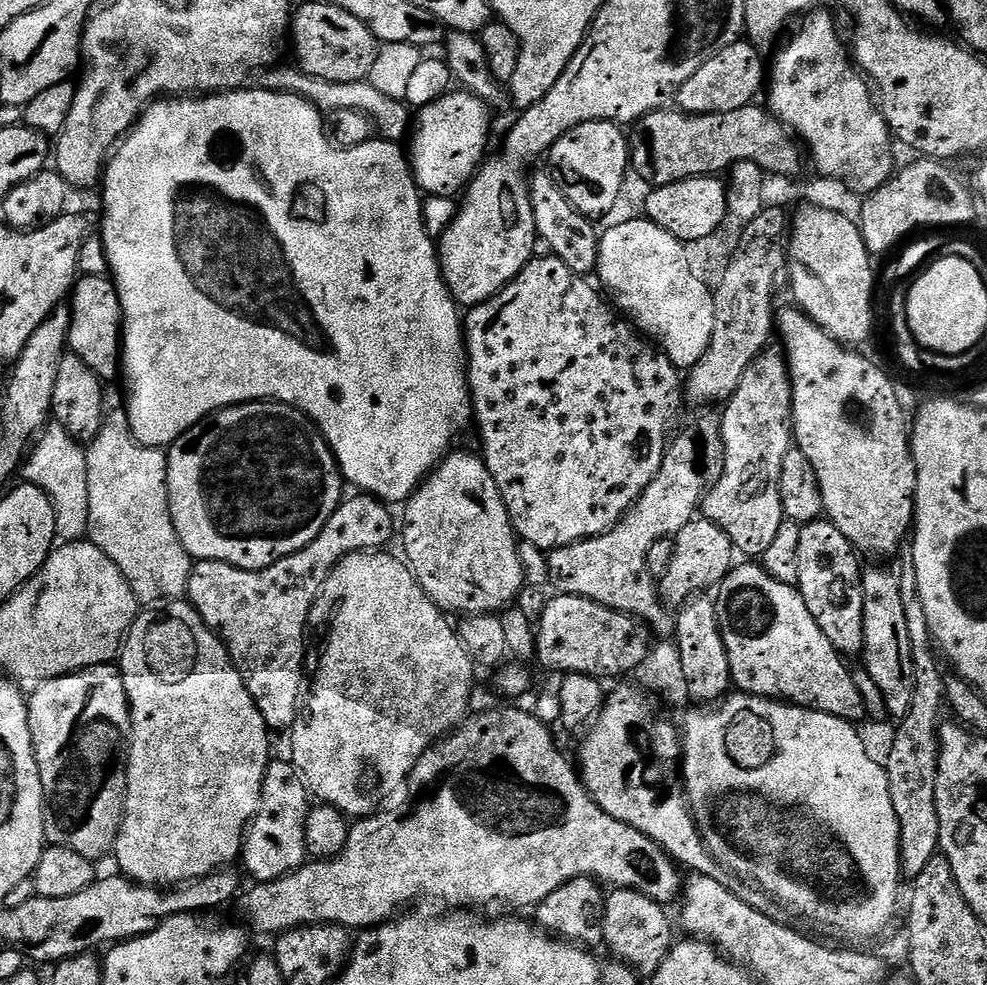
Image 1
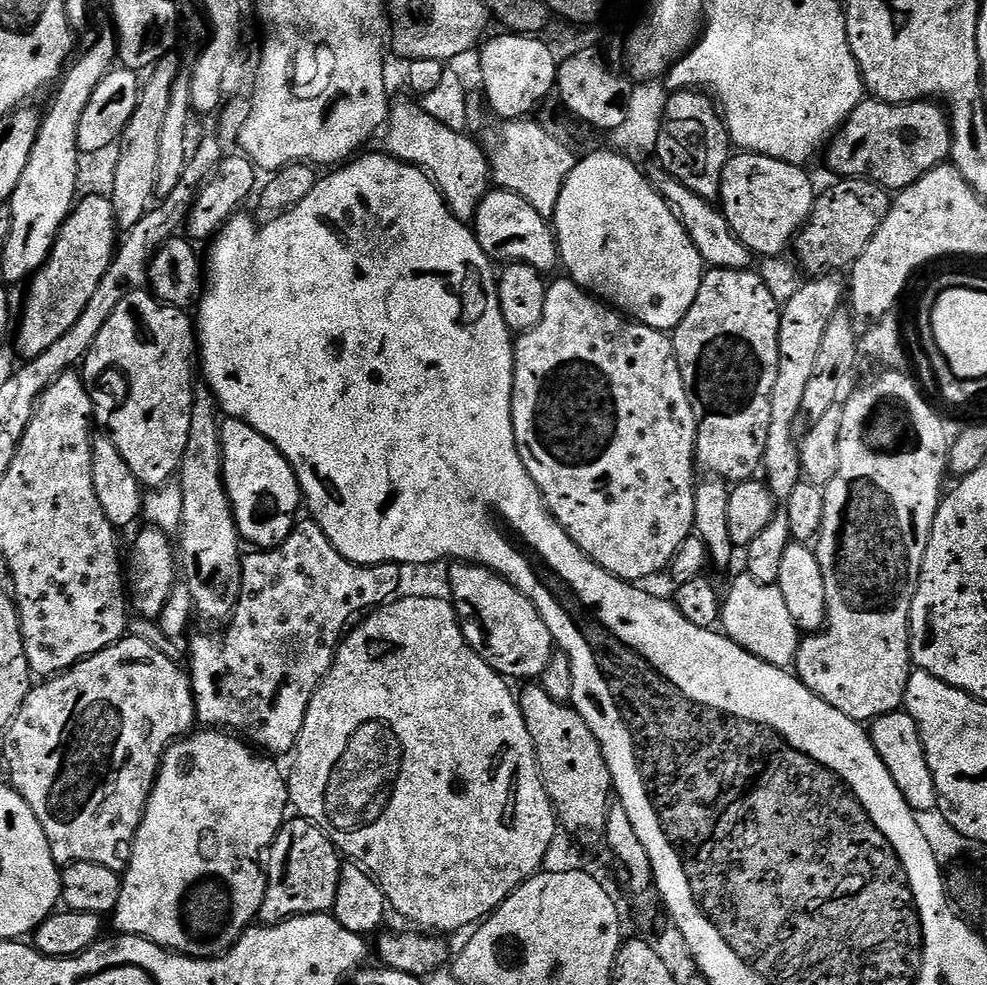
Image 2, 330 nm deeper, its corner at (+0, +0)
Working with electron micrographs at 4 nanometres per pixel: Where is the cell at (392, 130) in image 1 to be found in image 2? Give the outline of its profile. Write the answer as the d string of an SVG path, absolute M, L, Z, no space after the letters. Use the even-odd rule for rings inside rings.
M417 101L416 103L400 102L397 105L395 103L391 107L385 134L387 142L390 143L389 153L397 160L420 167L431 175L436 182L436 187L443 193L448 208L457 218L468 222L475 217L482 198L490 190L489 160L485 150L475 139L473 141L467 133L458 133L452 130L451 127L430 115Z

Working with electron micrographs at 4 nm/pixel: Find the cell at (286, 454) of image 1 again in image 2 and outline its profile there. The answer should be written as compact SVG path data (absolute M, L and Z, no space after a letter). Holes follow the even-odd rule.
M225 419L220 426L220 441L224 489L232 503L241 537L260 550L279 548L296 527L300 508L302 512L302 493L296 472L278 446L246 422Z

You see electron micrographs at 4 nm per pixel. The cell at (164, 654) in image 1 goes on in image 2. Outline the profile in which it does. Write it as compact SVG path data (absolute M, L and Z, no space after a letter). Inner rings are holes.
M196 730L187 738L181 738L169 747L162 757L160 775L157 777L155 787L152 788L144 818L136 832L136 841L132 843L132 857L122 873L120 897L114 913L114 919L121 933L153 940L160 948L165 948L167 952L175 952L178 956L190 956L194 960L214 960L226 956L229 950L244 937L244 933L257 923L268 885L265 873L262 871L262 861L268 849L276 841L280 828L286 822L286 817L289 815L287 812L290 812L288 782L285 773L280 773L280 768L275 763L279 764L275 759L253 750L243 739L224 730Z

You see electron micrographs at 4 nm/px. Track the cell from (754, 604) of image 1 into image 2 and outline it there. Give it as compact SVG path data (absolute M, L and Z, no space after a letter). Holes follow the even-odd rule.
M897 710L879 716L871 721L870 735L874 750L882 758L886 770L894 778L898 790L902 790L902 798L917 813L936 808L936 783L932 781L932 771L928 765L928 755L924 753L924 740L920 737L920 728L907 710Z

